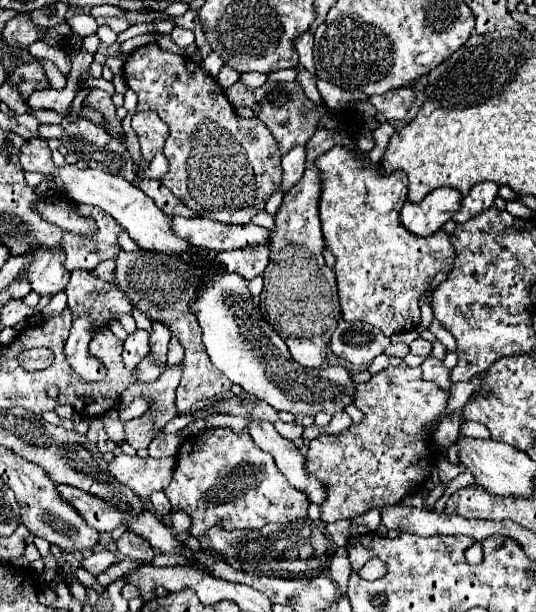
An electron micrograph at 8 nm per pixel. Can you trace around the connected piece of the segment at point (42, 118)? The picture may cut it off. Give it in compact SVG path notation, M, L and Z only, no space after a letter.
M32 109L29 114L35 115L35 117L39 119L39 123L45 123L45 125L59 125L59 123L61 123L61 119L65 117L65 115L61 115L61 113L55 113L55 111L36 109Z

